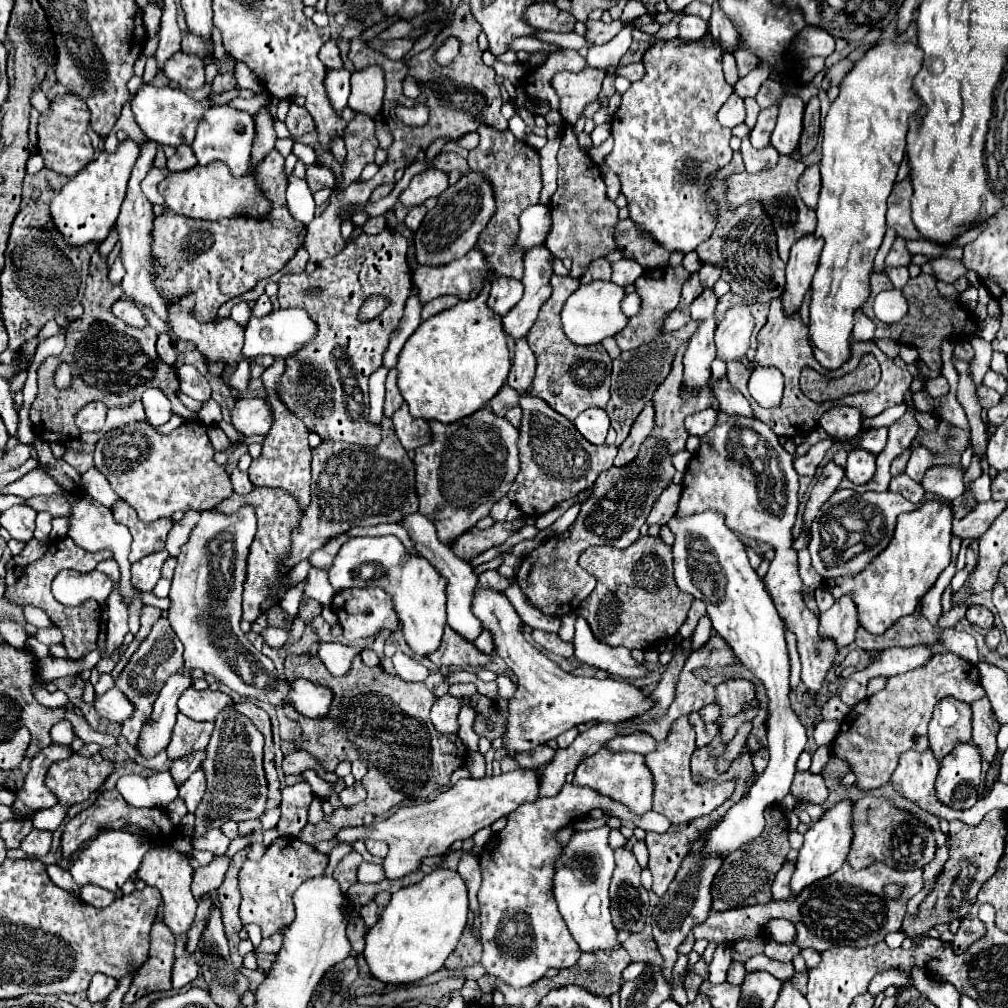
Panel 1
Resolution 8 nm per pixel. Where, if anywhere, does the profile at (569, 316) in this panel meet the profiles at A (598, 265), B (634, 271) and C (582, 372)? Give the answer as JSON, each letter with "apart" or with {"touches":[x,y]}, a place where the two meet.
{"A":{"touches":[595,280]},"B":{"touches":[616,283]},"C":{"touches":[562,327]}}

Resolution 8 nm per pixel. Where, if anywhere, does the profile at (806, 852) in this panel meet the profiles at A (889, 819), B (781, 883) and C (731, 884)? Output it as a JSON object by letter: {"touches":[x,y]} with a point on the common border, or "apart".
{"A":{"touches":[853,831]},"B":{"touches":[790,879]},"C":{"touches":[803,842]}}

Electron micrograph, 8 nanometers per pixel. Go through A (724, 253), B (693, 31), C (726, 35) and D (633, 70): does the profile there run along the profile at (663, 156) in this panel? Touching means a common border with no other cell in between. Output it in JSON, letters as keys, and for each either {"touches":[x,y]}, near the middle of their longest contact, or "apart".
{"A":{"touches":[712,231]},"B":{"touches":[691,40]},"C":{"touches":[716,41]},"D":{"touches":[643,73]}}

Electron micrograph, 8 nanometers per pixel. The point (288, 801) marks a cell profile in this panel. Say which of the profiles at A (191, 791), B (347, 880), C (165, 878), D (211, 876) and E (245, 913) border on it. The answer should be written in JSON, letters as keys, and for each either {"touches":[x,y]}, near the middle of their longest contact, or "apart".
{"A":"apart","B":"apart","C":"apart","D":"apart","E":{"touches":[289,836]}}

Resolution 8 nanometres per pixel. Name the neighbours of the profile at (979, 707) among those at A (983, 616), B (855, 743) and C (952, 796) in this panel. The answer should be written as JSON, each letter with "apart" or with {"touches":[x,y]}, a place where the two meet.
{"A":"apart","B":{"touches":[977,698]},"C":{"touches":[978,749]}}

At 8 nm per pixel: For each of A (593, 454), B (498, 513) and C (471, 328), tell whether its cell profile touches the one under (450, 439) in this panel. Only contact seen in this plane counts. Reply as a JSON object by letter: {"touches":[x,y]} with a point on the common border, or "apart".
{"A":{"touches":[519,461]},"B":{"touches":[496,502]},"C":{"touches":[459,418]}}

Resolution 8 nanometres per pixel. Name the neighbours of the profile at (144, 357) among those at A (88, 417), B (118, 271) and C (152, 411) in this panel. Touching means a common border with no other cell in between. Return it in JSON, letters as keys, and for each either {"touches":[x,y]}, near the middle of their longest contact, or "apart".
{"A":{"touches":[84,406]},"B":{"touches":[109,280]},"C":{"touches":[162,392]}}

